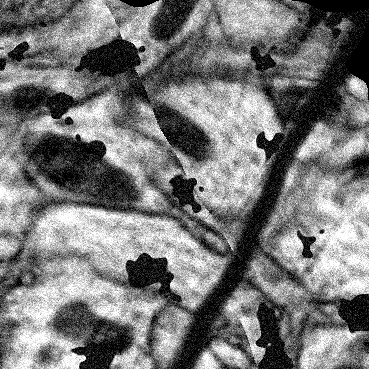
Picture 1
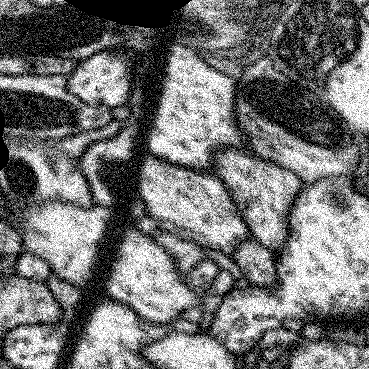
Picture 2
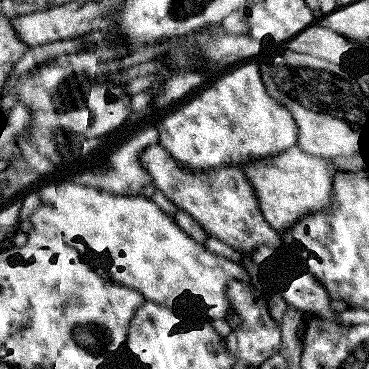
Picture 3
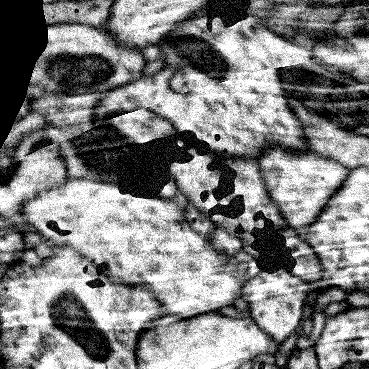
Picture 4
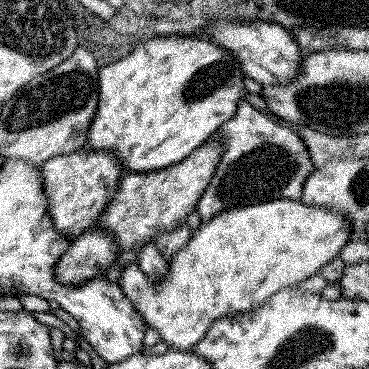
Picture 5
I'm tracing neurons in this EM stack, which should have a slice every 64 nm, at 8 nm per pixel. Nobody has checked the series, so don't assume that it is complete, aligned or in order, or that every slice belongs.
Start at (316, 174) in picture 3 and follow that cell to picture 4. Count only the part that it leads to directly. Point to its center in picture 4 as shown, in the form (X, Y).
(299, 182)

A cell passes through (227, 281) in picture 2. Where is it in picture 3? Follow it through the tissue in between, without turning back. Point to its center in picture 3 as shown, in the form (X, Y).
(129, 240)

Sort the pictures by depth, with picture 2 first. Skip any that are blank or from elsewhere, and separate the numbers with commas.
2, 5, 4, 1, 3

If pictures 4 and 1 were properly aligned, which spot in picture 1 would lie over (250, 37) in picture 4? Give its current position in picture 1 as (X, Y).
(206, 93)

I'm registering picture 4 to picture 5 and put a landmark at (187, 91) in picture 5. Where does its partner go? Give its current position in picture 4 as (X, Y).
(212, 60)

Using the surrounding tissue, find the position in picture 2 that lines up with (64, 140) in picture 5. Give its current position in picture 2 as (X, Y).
(289, 158)

